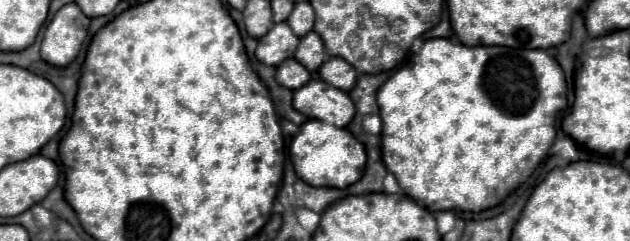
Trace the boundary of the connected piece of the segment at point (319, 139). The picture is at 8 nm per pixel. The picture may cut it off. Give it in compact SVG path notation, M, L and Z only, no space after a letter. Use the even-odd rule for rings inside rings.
M308 119L304 125L300 125L300 133L290 145L290 157L296 175L314 187L346 189L362 177L366 165L366 149L348 129L340 129L318 119Z

